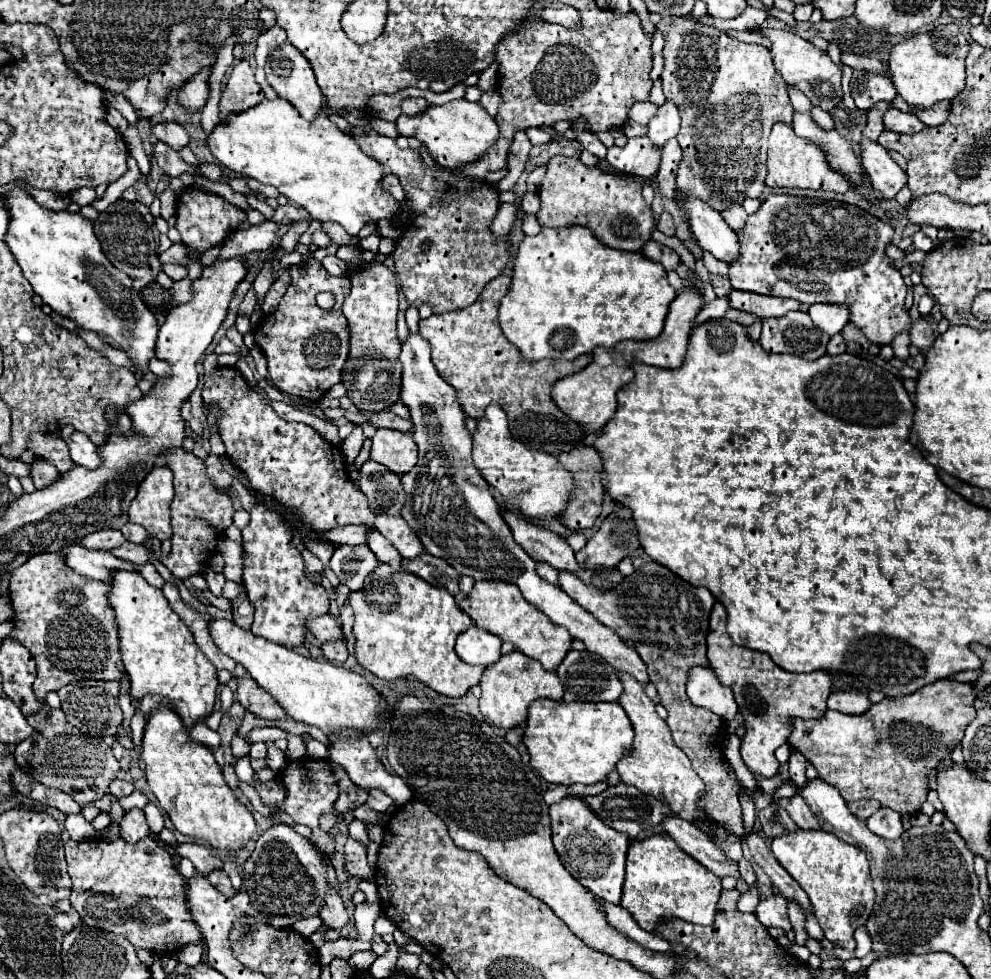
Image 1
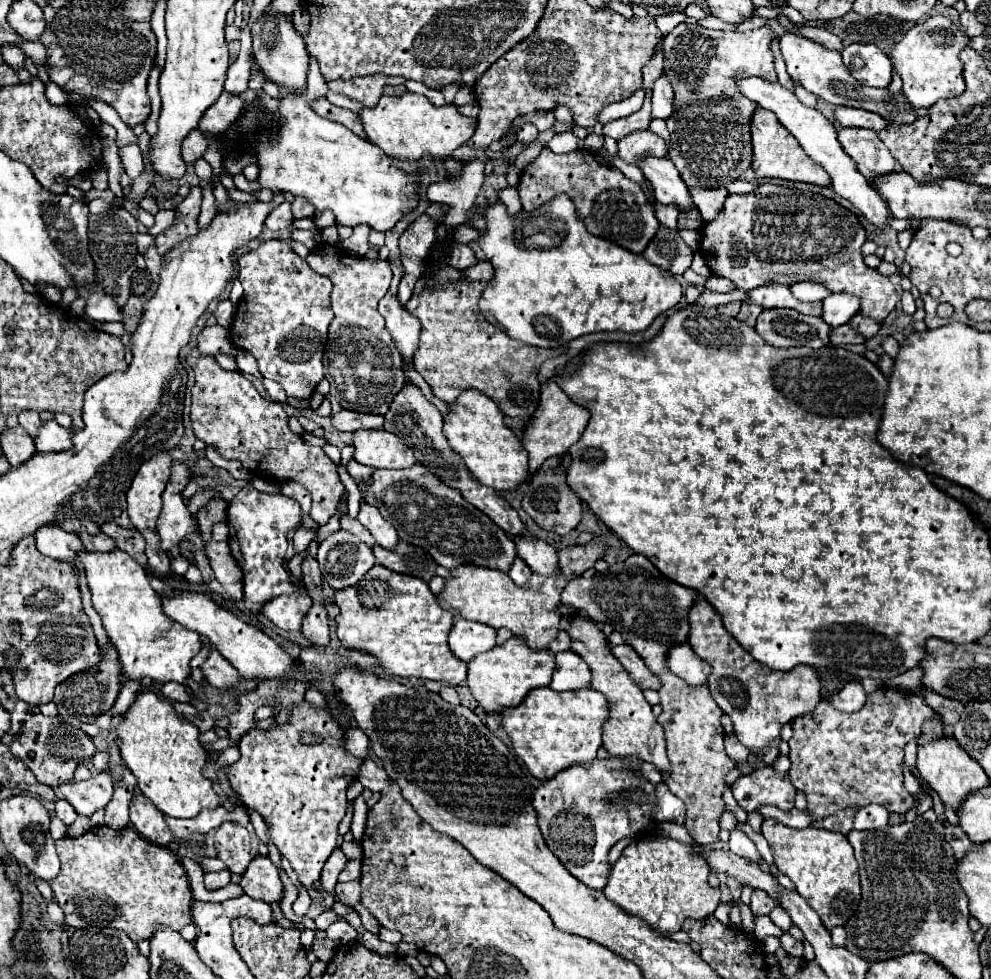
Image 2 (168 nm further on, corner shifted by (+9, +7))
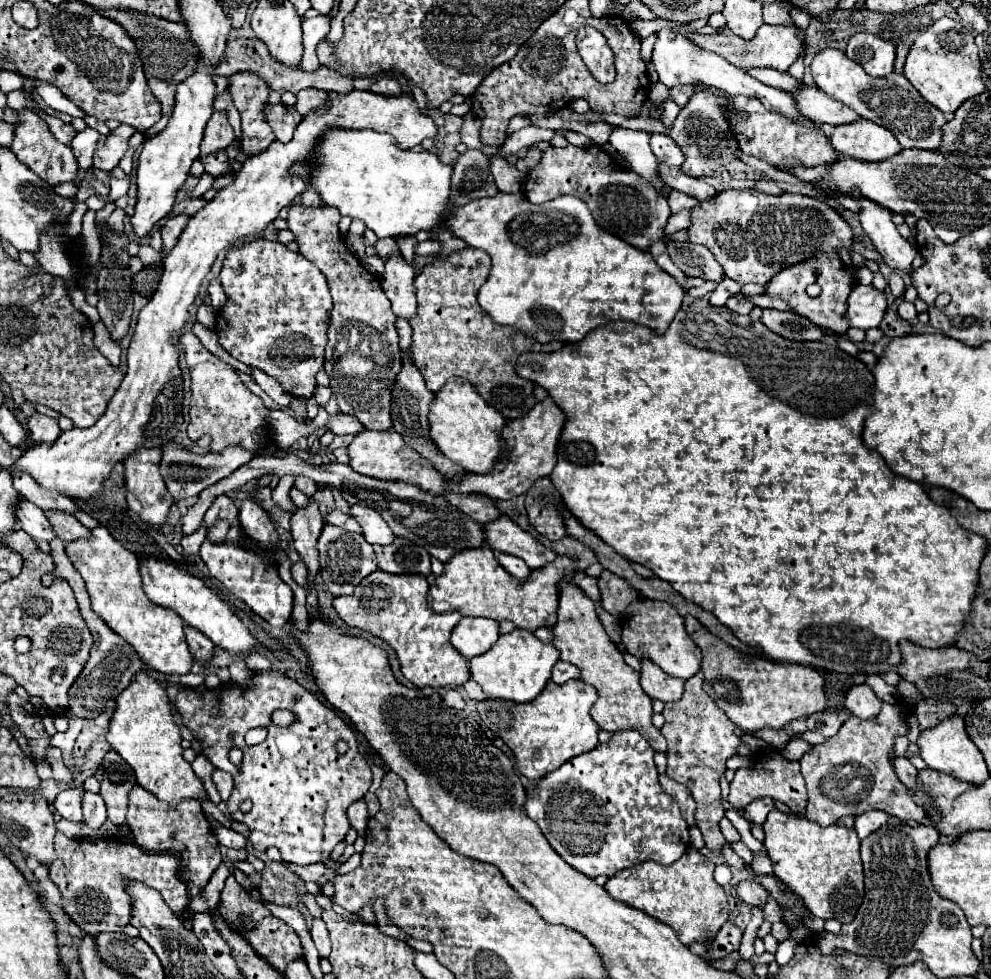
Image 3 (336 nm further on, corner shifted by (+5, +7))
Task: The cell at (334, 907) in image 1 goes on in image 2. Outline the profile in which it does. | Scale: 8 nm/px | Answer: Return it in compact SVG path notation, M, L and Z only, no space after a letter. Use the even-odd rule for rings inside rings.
M306 701L300 707L294 707L292 711L294 719L286 725L274 725L270 731L262 731L258 727L252 727L242 739L240 739L240 761L230 767L228 779L232 789L240 795L242 803L248 809L256 809L268 823L270 823L270 833L280 849L280 853L290 861L292 869L296 871L300 883L312 891L318 889L318 877L322 877L322 865L330 857L330 853L338 847L336 837L338 837L338 823L342 821L348 801L346 801L346 787L356 779L360 759L348 755L342 749L340 737L340 725L330 717L328 711L318 711L312 709ZM300 733L314 733L322 737L322 743L306 745L302 743Z

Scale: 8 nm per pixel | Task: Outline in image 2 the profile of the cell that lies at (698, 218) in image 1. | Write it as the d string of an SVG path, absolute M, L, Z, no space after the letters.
M648 157L642 161L642 173L654 187L654 197L662 205L676 205L680 213L698 213L698 207L690 201L690 191L682 181L676 165L668 159Z

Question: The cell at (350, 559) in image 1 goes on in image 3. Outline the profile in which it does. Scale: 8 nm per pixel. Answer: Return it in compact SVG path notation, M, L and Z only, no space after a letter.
M324 525L320 537L318 537L318 553L320 553L320 575L324 583L328 585L328 591L334 597L350 595L354 593L354 587L368 577L372 571L378 569L378 561L374 555L374 549L360 533L348 533L344 529L338 529L334 525Z

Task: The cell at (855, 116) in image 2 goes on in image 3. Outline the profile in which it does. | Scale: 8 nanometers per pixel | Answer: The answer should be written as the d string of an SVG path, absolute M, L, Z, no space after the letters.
M802 83L798 91L794 91L794 99L798 101L798 111L804 117L810 117L814 123L830 123L830 125L842 125L860 121L860 117L850 111L846 105L842 105L838 99L822 93L816 85Z

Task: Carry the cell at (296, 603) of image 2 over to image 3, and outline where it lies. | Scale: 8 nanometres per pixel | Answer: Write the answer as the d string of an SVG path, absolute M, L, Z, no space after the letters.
M204 541L200 547L202 561L210 569L210 575L216 577L232 595L236 595L240 601L244 601L256 615L260 615L264 621L268 621L272 627L284 627L290 621L294 595L292 589L280 579L278 567L274 561L244 549L238 543L212 543Z

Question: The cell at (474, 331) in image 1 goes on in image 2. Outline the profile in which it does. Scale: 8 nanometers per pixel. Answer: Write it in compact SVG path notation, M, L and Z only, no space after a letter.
M478 261L464 271L460 283L446 289L424 289L422 295L412 295L406 309L418 317L422 325L420 349L414 361L418 373L438 399L452 405L466 389L478 389L504 413L506 427L522 437L524 425L538 405L538 371L546 359L558 355L558 349L538 349L518 343L482 317L478 301L492 279L494 267L488 261Z

